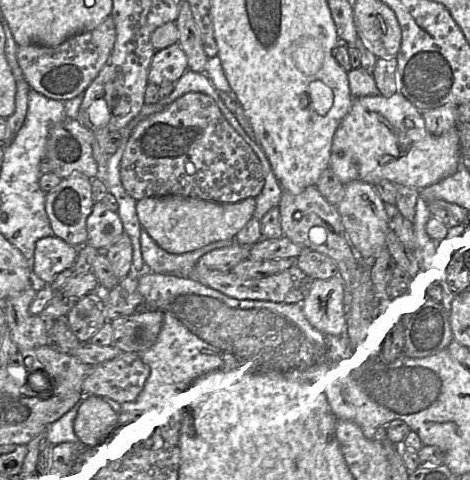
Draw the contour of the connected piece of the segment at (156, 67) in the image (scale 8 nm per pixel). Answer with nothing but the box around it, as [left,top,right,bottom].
[148,43,188,86]

